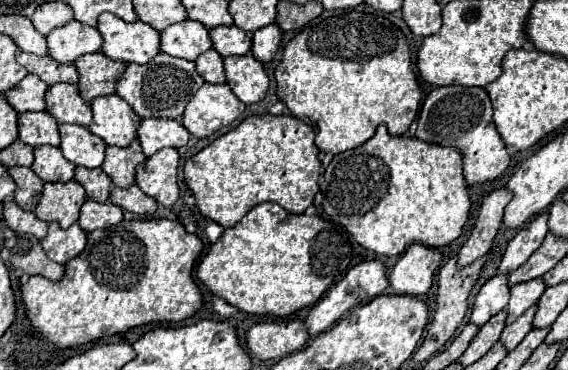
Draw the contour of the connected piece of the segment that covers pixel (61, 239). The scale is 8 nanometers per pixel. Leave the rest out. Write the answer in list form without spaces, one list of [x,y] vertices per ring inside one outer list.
[[[51,222],[47,236],[41,240],[41,248],[45,250],[45,254],[59,264],[65,264],[67,260],[75,258],[85,244],[87,234],[79,228],[79,224],[73,224],[63,230],[59,224]]]

